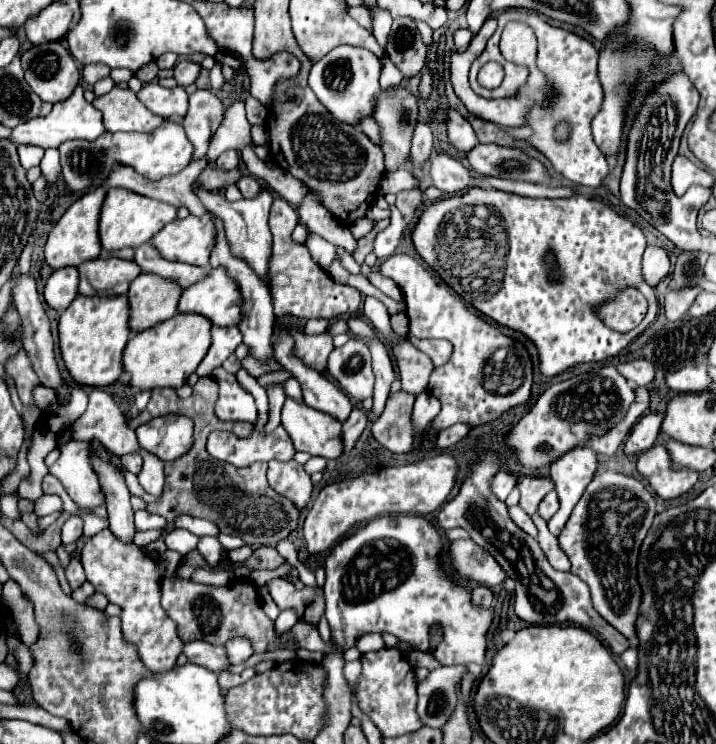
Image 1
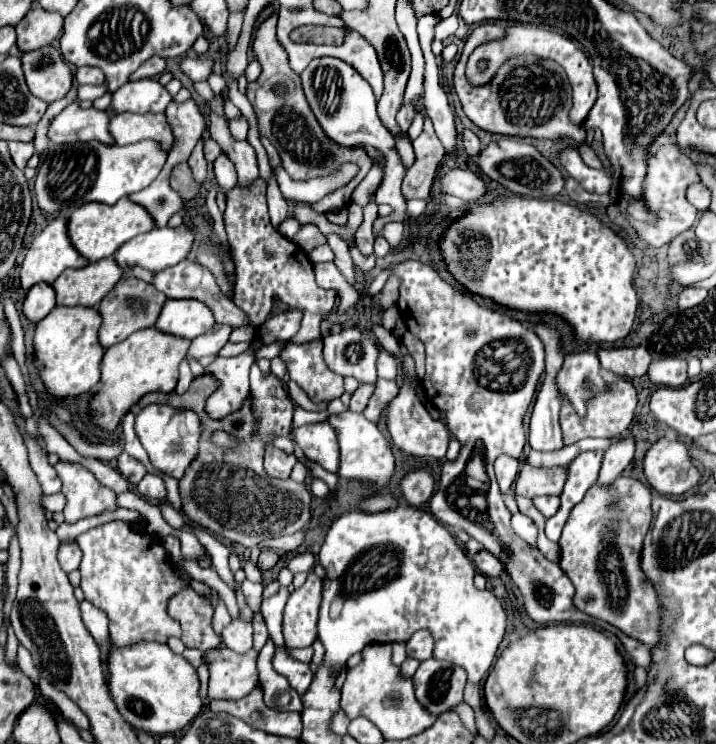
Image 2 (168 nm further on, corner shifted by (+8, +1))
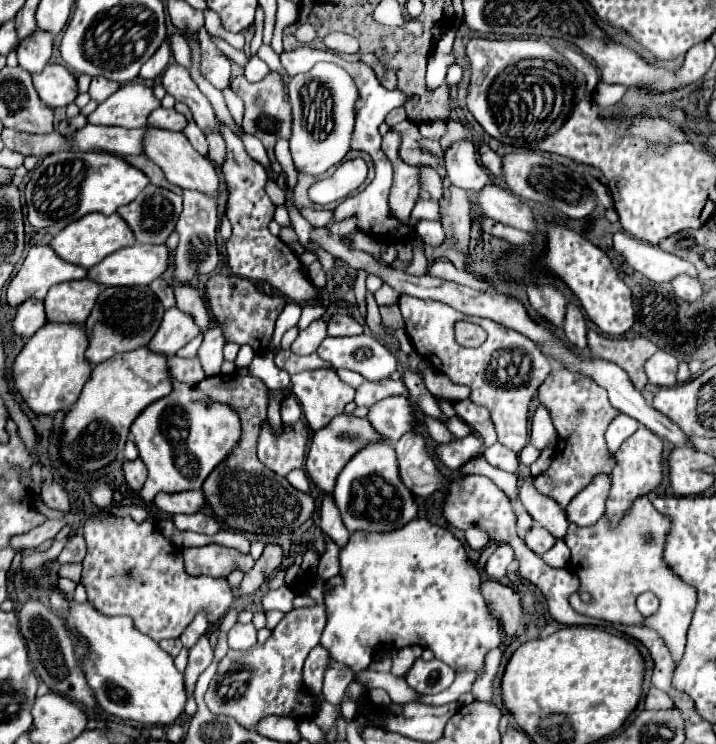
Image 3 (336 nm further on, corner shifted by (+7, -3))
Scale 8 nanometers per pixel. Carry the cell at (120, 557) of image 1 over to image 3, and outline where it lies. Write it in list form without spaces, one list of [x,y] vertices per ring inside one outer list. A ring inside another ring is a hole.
[[[115,517],[105,521],[87,521],[83,527],[83,539],[87,543],[87,555],[83,559],[83,579],[81,583],[87,589],[89,603],[103,615],[127,615],[133,619],[135,627],[149,635],[153,641],[181,637],[185,627],[193,621],[195,613],[201,609],[211,611],[211,623],[221,619],[233,603],[233,595],[229,593],[227,577],[205,577],[205,575],[189,575],[183,567],[181,551],[161,535],[153,521],[135,523],[131,517]]]

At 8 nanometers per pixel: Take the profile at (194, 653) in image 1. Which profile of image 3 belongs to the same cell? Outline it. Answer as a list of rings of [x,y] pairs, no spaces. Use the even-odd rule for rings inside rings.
[[[321,577],[309,579],[305,591],[315,605],[289,611],[263,645],[255,643],[245,651],[229,651],[219,661],[219,669],[205,693],[205,705],[209,711],[229,715],[245,727],[253,727],[265,715],[289,715],[295,719],[315,715],[319,703],[305,687],[301,687],[301,671],[309,651],[319,645],[321,631],[325,627],[325,581]]]

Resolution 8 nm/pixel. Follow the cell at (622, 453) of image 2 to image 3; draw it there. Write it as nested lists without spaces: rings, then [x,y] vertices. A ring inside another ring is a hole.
[[[597,475],[585,491],[581,491],[573,503],[567,507],[567,517],[571,523],[589,527],[591,523],[597,523],[599,517],[605,513],[605,501],[609,497],[611,489],[611,477],[609,475]]]

